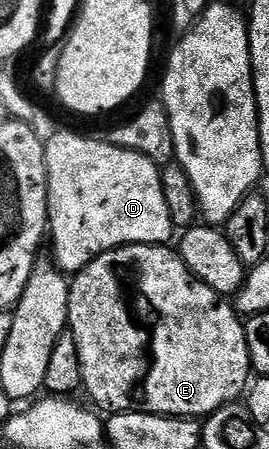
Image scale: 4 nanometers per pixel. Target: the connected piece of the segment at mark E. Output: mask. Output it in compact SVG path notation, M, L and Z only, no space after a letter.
M168 245L159 246L121 246L117 250L108 250L91 264L77 271L70 285L70 308L68 329L74 334L75 347L78 348L79 364L82 368L84 392L93 397L94 407L102 406L108 412L136 412L139 414L167 414L171 418L204 419L214 414L219 408L238 401L246 393L250 385L251 367L249 365L249 349L245 335L245 322L239 317L238 311L229 306L222 295L216 294L207 284L196 278L181 259L180 253Z

